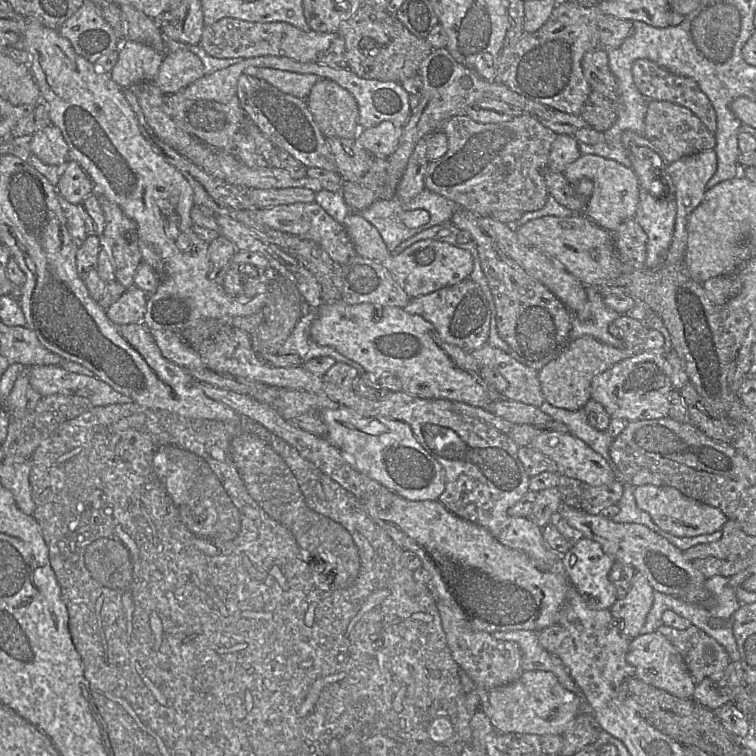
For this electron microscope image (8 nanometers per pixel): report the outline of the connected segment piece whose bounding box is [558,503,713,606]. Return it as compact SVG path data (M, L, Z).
M564 503L558 509L558 513L572 528L579 530L584 538L598 542L603 551L615 561L633 566L636 571L643 573L655 591L692 604L713 604L705 588L704 575L684 557L683 551L645 525L616 523L602 514L591 515Z

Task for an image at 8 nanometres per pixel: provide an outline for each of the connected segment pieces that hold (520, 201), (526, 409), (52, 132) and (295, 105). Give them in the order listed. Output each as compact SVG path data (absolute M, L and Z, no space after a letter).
M523 113L506 122L483 124L459 114L447 120L439 130L447 137L448 150L440 159L429 162L424 178L425 189L480 216L504 210L533 212L545 205L549 196L545 180L548 158L557 134L544 127L533 115Z
M503 397L492 401L485 409L515 425L542 424L551 421L551 418L538 407Z
M50 124L33 134L30 143L31 153L47 165L60 165L69 162L69 147L62 131Z
M243 73L237 83L237 98L245 115L252 120L272 144L290 154L307 168L337 171L326 137L310 112L307 102L281 92L265 80Z

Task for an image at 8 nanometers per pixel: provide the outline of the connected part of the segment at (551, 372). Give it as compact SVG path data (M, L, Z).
M649 329L644 342L633 348L616 348L591 336L582 336L568 344L556 358L538 372L542 394L545 401L554 407L570 411L581 409L591 398L590 385L595 376L624 359L645 351L662 351L663 347L664 336L656 329Z

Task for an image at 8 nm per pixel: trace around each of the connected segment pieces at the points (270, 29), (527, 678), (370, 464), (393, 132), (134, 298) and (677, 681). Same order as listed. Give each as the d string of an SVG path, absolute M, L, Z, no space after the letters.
M226 17L211 25L205 25L199 45L215 58L253 58L258 56L288 57L300 62L317 62L317 57L329 48L338 33L305 32L287 22L259 23Z
M540 670L524 671L517 680L489 690L488 697L488 717L494 730L504 734L517 735L562 735L580 713L582 704L580 695L565 689L554 673Z
M344 406L323 410L321 418L327 427L325 439L339 449L358 471L397 495L412 501L438 500L445 490L445 475L442 466L420 445L407 423L383 416L360 417Z
M383 121L375 127L360 129L355 141L373 158L388 158L396 151L401 134L401 127L390 121Z
M135 285L128 288L107 310L108 319L118 325L143 322L148 295Z
M655 631L648 634L639 634L631 640L627 655L627 663L634 669L634 676L656 688L662 689L678 698L691 698L696 683L692 679L688 668L676 647Z

